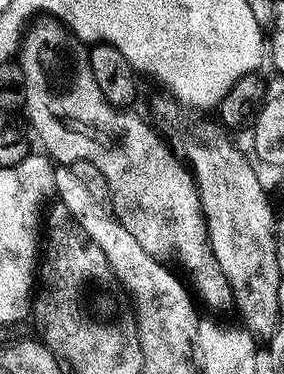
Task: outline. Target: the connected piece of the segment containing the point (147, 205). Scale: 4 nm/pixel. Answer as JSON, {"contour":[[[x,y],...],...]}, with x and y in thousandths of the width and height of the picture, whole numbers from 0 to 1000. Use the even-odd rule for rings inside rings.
{"contour":[[[208,53],[141,56],[81,99],[63,163],[92,203],[85,283],[116,342],[141,356],[141,380],[158,390],[144,393],[211,439],[331,439],[331,449],[373,471],[387,559],[423,586],[444,620],[458,620],[458,631],[472,631],[472,642],[486,642],[514,674],[553,687],[577,690],[599,674],[623,679],[662,706],[662,727],[690,754],[694,789],[704,783],[739,818],[813,821],[824,807],[817,757],[782,727],[732,647],[732,612],[718,596],[718,572],[704,564],[704,516],[673,452],[637,430],[623,404],[606,404],[486,307],[461,305],[461,291],[398,283],[373,267],[359,235],[345,235],[345,214],[331,214],[331,190],[317,184],[313,126],[299,115]]]}

